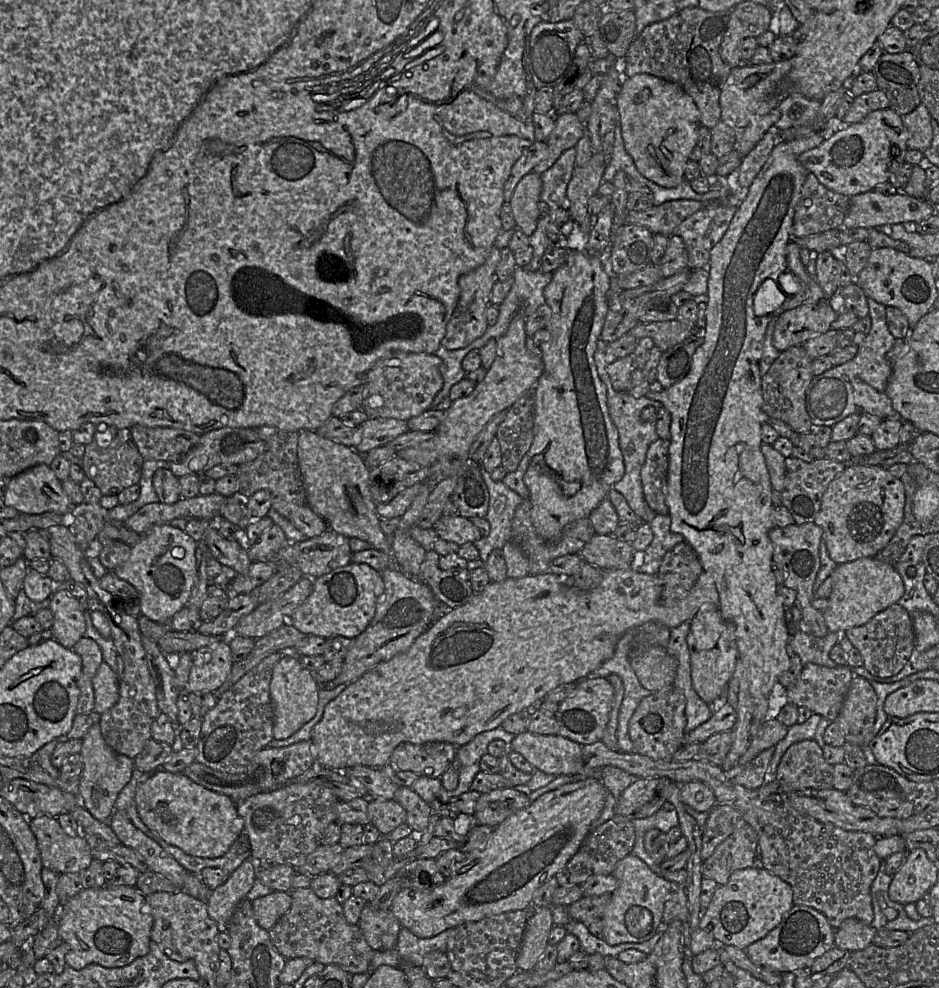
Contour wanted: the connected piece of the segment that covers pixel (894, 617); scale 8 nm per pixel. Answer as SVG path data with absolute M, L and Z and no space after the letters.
M895 603L877 613L866 624L842 632L863 658L863 667L873 676L889 678L897 675L908 662L915 646L915 633L909 613Z

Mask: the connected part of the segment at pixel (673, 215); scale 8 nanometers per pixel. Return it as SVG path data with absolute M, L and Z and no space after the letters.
M696 200L668 201L646 211L627 212L625 224L643 226L653 235L671 236L683 220L703 209L707 204Z

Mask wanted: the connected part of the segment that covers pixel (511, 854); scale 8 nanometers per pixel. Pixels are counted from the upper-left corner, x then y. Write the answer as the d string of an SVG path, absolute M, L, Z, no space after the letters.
M588 777L582 780L577 780L565 784L553 791L543 794L535 801L531 802L527 807L509 816L501 824L497 825L495 829L492 831L487 841L480 848L471 851L464 861L457 864L454 867L453 874L449 878L447 878L443 884L434 889L417 889L417 888L401 889L401 891L393 899L390 911L398 920L401 927L407 928L415 936L419 938L430 938L436 936L437 934L447 929L455 928L465 922L479 921L488 916L502 914L510 911L528 910L530 907L533 907L532 898L536 890L539 887L541 887L544 883L549 881L553 876L555 876L556 873L560 871L573 857L573 855L578 851L583 840L591 831L591 824L599 817L603 810L607 793L608 790L600 780L593 777Z

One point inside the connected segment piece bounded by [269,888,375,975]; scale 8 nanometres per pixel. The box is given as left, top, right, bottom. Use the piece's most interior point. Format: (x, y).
(315, 928)

